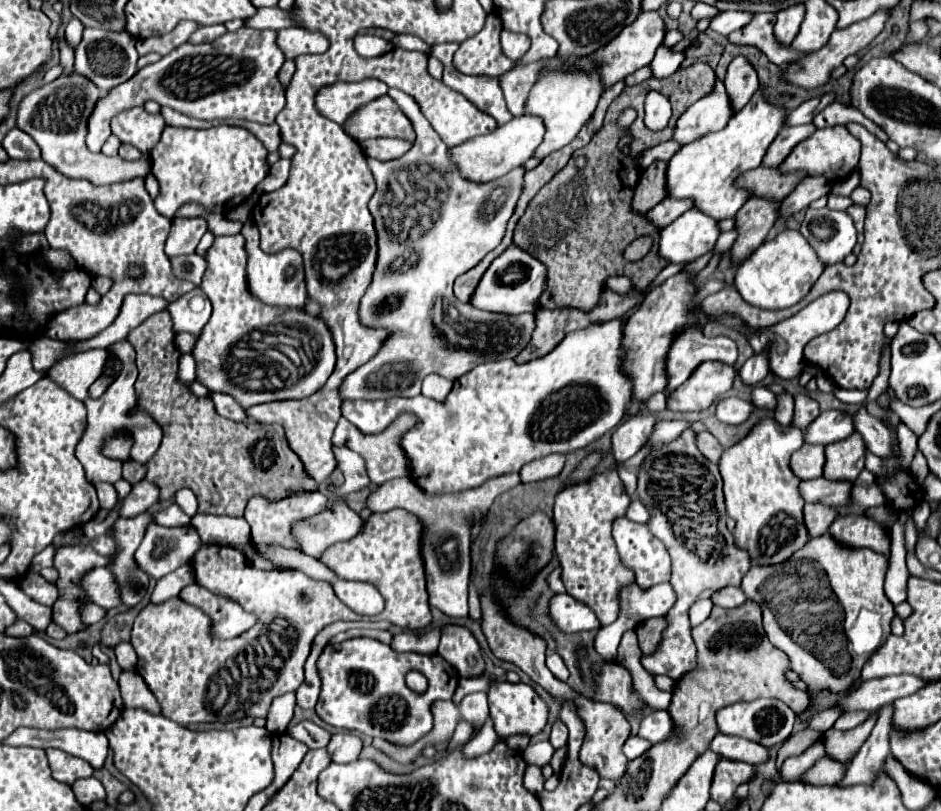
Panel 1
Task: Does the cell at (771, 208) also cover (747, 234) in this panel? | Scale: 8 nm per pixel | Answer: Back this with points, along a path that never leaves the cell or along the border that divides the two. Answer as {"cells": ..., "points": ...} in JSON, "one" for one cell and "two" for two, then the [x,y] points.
{"cells":"one","points":[[762,230]]}

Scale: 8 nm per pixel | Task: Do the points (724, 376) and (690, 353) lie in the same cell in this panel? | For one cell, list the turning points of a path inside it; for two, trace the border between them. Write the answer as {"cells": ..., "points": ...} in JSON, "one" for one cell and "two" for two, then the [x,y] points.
{"cells":"two","points":[[671,392],[674,392],[680,385],[689,380],[692,373],[700,365],[707,362],[719,362],[719,364],[734,366]]}

